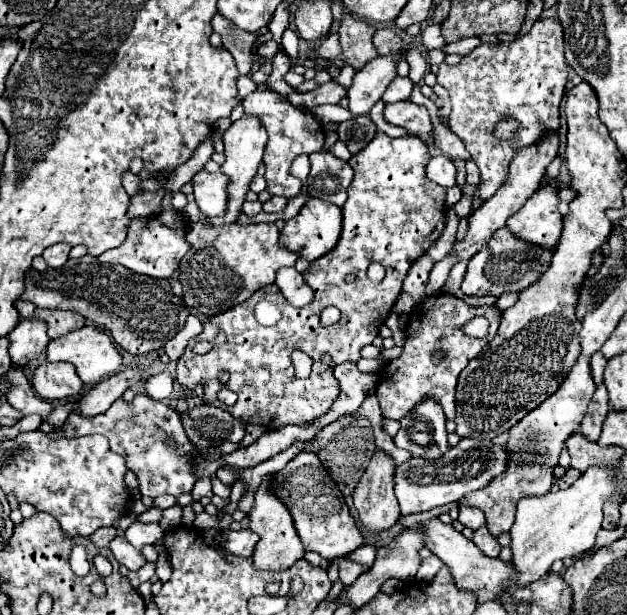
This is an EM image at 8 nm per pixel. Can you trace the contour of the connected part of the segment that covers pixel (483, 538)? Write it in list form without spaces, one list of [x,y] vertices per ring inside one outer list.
[[[481,526],[481,528],[475,532],[473,542],[479,546],[479,550],[483,550],[483,554],[487,554],[487,556],[499,556],[501,546],[499,546],[497,538],[489,532],[487,526]]]

